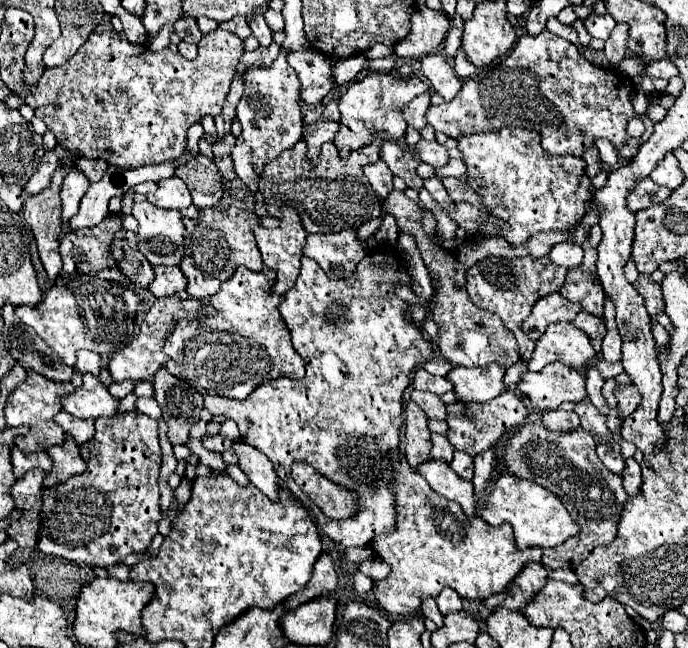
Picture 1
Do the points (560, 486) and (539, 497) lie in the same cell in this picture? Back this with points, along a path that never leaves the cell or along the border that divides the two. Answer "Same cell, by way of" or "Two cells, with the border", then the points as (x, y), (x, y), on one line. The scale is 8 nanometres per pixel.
Two cells, with the border (508, 473), (515, 476), (515, 478), (527, 479), (540, 484), (543, 488), (553, 492), (569, 511), (571, 518), (577, 523)

